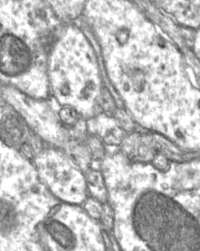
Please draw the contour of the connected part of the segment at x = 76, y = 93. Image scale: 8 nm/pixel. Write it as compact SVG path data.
M63 23L49 51L48 77L51 98L58 107L68 106L77 111L80 117L88 120L99 111L98 98L104 87L96 54L82 28L78 24Z

